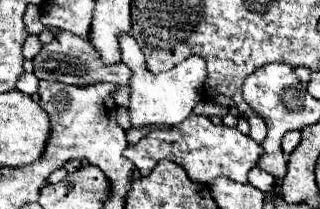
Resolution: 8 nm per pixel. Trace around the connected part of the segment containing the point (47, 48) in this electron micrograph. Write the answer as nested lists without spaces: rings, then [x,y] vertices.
[[[59,31],[51,43],[43,45],[39,55],[33,59],[33,65],[35,65],[33,73],[37,75],[37,79],[51,79],[67,85],[87,85],[87,83],[99,83],[99,81],[127,85],[127,81],[131,79],[131,69],[125,63],[105,67],[103,63],[99,63],[99,57],[93,45],[87,39],[73,35],[69,31]]]

